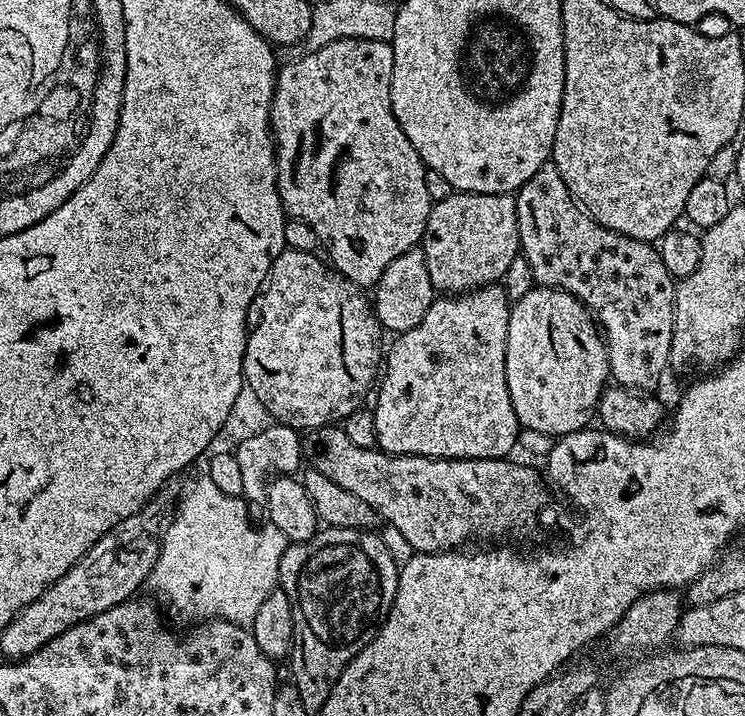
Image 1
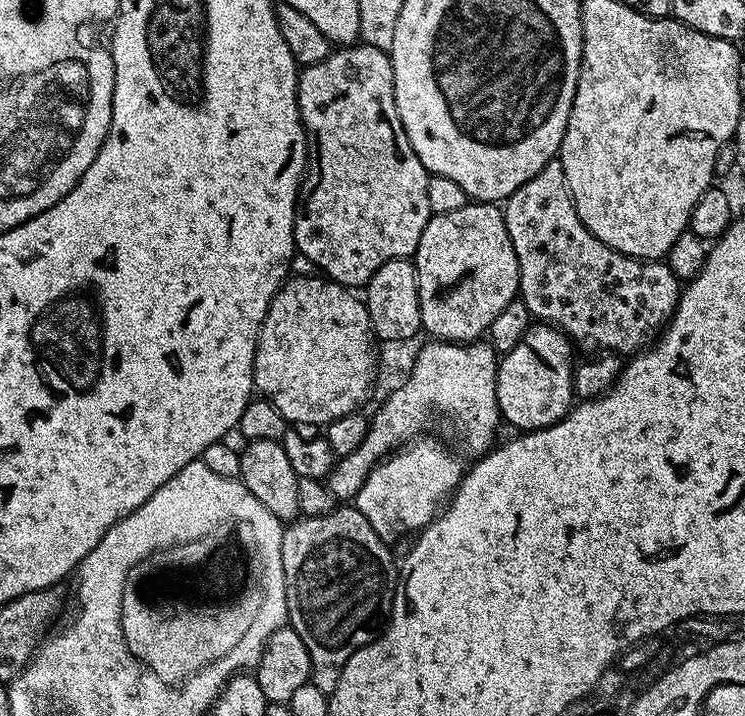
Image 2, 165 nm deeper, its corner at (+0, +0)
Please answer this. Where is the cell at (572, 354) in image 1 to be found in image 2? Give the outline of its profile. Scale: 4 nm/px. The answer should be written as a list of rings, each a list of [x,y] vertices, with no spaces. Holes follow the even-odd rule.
[[[533,323],[514,350],[503,353],[496,370],[496,393],[501,417],[521,430],[549,428],[574,407],[572,390],[573,341],[558,328]]]

